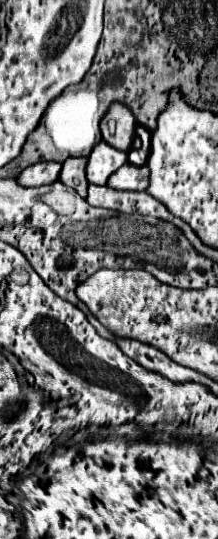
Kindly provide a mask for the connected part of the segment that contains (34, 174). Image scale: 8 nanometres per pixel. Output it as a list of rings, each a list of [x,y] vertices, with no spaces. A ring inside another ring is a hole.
[[[36,163],[26,167],[20,175],[18,175],[18,183],[22,187],[40,187],[40,185],[50,185],[58,179],[60,173],[60,163]]]

